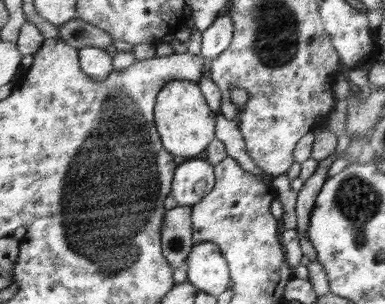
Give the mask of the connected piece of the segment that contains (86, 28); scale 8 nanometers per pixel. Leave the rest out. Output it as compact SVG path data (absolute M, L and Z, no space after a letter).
M77 17L65 26L59 26L58 38L76 50L87 46L100 47L111 51L113 48L113 39L109 34L95 28L91 23L79 20Z

